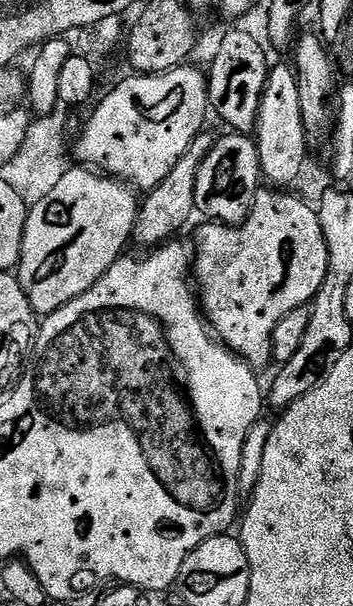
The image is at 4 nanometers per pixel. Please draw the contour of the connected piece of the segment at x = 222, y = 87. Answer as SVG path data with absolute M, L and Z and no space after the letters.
M230 30L222 38L207 73L209 103L227 124L227 129L238 134L250 134L258 123L261 96L270 69L268 56L259 40L244 30Z

